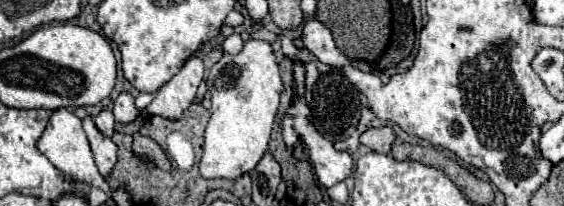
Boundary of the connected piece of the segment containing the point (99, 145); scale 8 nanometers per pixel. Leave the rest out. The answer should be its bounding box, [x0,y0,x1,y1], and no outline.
[82,115,116,175]

